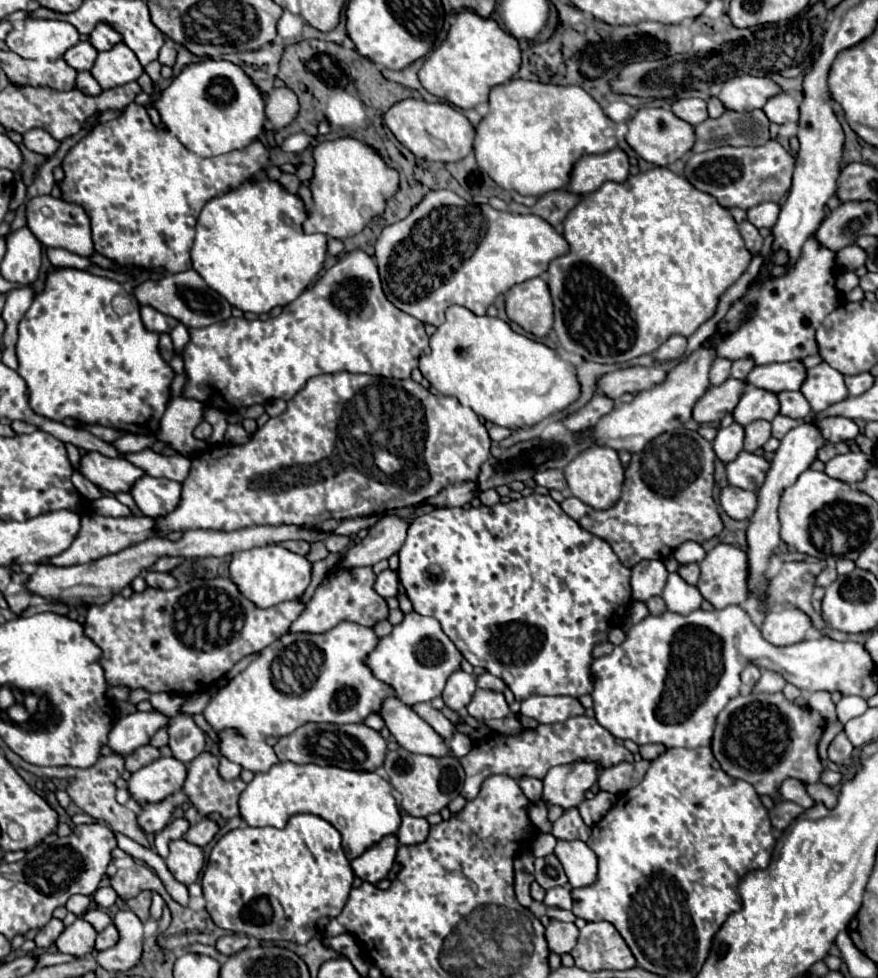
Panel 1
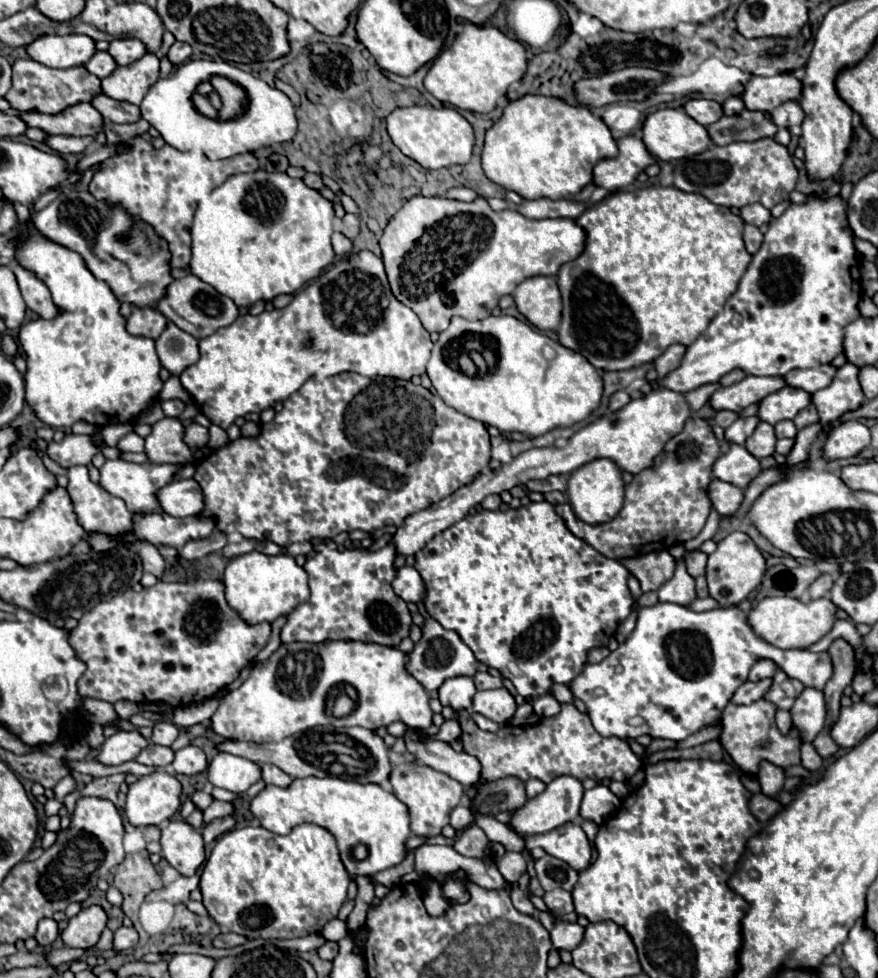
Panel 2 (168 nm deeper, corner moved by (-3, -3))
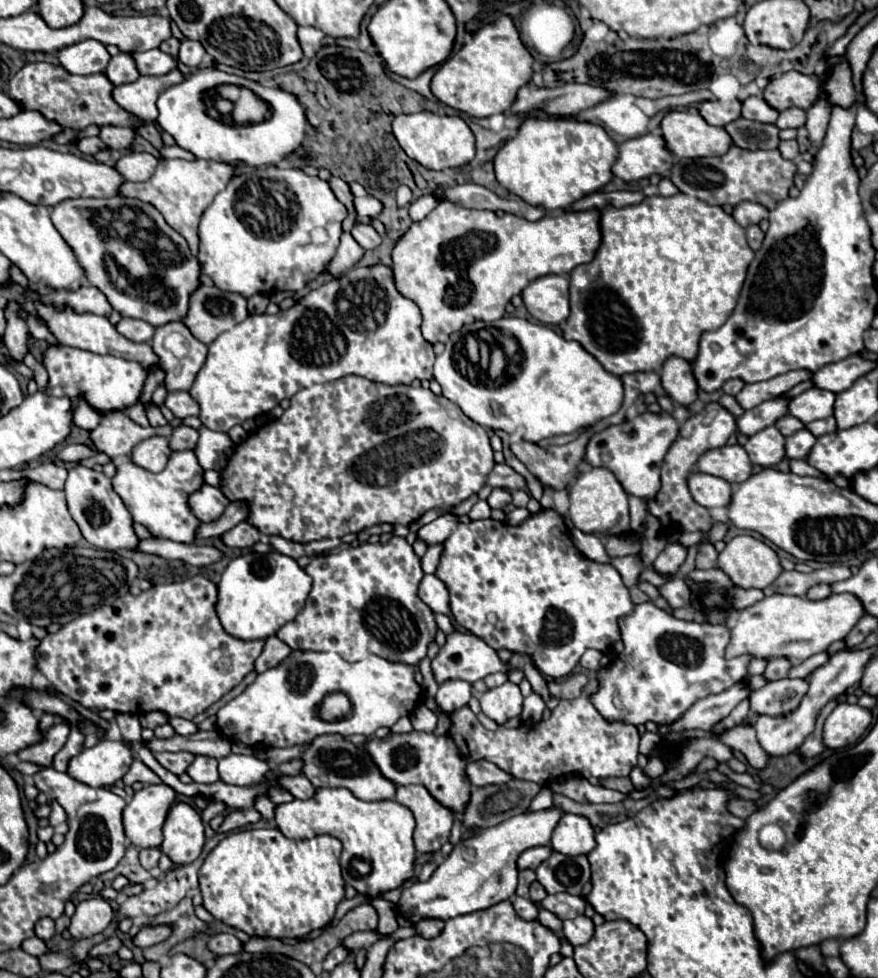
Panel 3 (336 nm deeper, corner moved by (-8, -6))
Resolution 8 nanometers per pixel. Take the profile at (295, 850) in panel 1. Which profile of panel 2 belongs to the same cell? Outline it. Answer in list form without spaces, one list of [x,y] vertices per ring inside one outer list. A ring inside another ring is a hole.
[[[300,824],[290,834],[280,836],[261,825],[250,825],[240,830],[226,832],[214,846],[210,858],[204,864],[200,876],[202,904],[206,906],[210,918],[224,930],[242,934],[248,940],[278,940],[278,938],[304,938],[308,934],[320,934],[322,928],[338,916],[338,910],[346,902],[350,876],[340,860],[334,836],[316,824]],[[250,908],[260,908],[266,918],[262,928],[248,928],[246,918]]]

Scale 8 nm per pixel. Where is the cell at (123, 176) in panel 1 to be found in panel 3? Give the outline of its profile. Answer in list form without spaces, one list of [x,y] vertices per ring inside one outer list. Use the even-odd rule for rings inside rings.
[[[161,159],[151,179],[147,179],[145,183],[131,183],[131,181],[123,183],[121,193],[125,197],[135,197],[157,207],[167,219],[167,223],[187,239],[193,255],[197,255],[199,219],[203,211],[211,205],[213,197],[227,187],[231,177],[233,177],[233,167],[227,163],[215,163],[215,161],[205,161],[205,159],[195,159],[195,161]]]

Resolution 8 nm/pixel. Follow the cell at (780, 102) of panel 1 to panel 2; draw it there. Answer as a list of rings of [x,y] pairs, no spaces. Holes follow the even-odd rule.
[[[790,100],[790,102],[784,102],[780,104],[778,108],[774,108],[770,112],[772,116],[772,122],[776,126],[784,126],[784,128],[790,128],[794,124],[802,124],[804,120],[804,110],[800,108],[800,104],[796,100]]]

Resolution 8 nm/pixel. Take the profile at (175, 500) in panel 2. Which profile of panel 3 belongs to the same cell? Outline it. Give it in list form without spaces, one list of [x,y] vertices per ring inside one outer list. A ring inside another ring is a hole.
[[[203,485],[199,491],[195,491],[189,497],[189,507],[193,509],[193,513],[203,521],[215,521],[223,515],[225,507],[229,505],[229,499],[223,495],[221,489],[215,489],[211,485]]]

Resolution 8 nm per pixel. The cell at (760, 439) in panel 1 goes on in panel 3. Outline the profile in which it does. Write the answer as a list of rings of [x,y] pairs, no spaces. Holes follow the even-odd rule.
[[[767,427],[749,437],[743,445],[751,463],[761,467],[773,467],[785,457],[785,437],[777,431],[777,427]]]

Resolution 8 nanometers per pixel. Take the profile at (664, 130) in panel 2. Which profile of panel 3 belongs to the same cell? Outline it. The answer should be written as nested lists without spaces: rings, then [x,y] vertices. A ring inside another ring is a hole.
[[[669,111],[661,121],[661,133],[677,157],[725,155],[733,145],[723,127],[709,125],[697,111]]]

